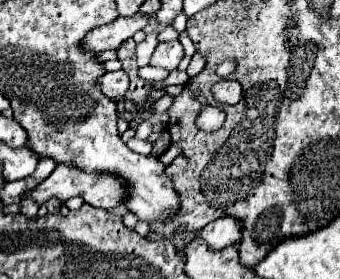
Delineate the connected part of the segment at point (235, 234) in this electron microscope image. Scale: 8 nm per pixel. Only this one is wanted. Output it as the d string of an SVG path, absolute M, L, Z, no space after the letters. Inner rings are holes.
M223 217L209 223L205 229L193 233L193 239L201 239L209 249L221 251L229 245L235 245L241 237L241 227L233 217Z

